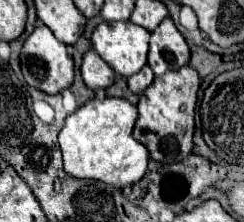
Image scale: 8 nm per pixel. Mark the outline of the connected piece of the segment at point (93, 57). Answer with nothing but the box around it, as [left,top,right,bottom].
[80,49,116,91]

